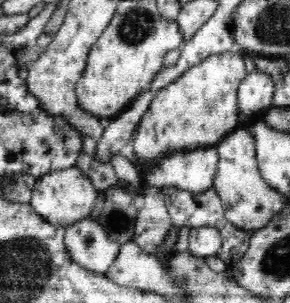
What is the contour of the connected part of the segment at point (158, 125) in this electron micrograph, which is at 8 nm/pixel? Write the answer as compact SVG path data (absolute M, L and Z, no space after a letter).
M236 48L212 54L186 70L170 84L159 90L148 112L144 114L134 138L135 166L157 162L174 151L192 151L213 147L237 129L239 113L238 86L247 76L244 69L245 53Z

